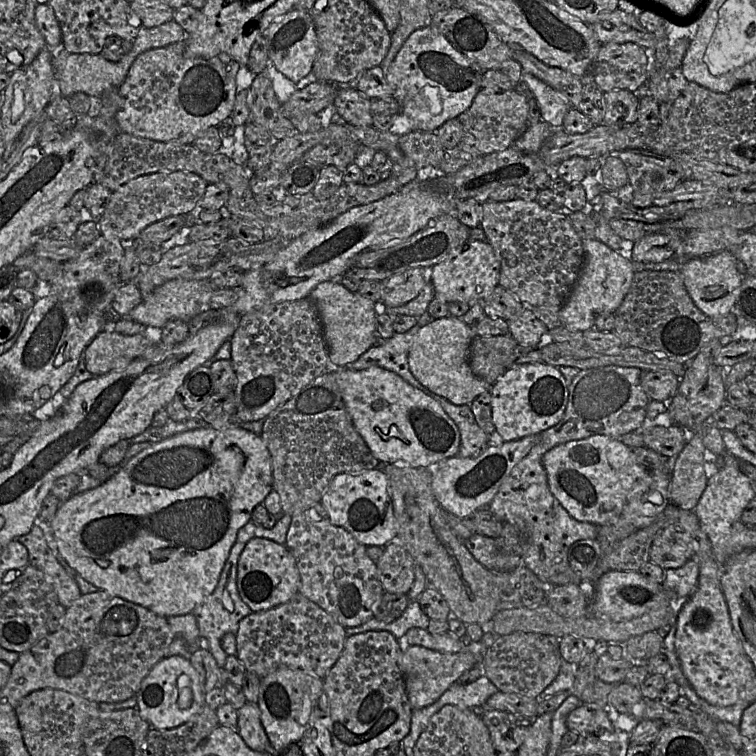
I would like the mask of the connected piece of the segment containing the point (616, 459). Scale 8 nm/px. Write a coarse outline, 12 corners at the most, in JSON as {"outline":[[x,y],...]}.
{"outline":[[602,435],[555,446],[542,464],[576,520],[617,520],[650,474]]}

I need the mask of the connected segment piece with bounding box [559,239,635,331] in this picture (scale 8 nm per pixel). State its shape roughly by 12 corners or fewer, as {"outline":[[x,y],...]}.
{"outline":[[582,239],[584,262],[561,326],[591,330],[614,313],[635,274],[631,259]]}

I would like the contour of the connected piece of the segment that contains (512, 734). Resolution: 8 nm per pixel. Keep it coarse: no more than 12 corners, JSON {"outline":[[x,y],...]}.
{"outline":[[484,710],[481,719],[497,753],[516,752],[532,722]]}

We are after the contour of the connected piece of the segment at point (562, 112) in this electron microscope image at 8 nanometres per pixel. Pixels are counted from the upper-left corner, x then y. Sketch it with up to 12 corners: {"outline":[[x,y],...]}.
{"outline":[[531,73],[523,79],[538,101],[542,120],[562,128],[568,99]]}

